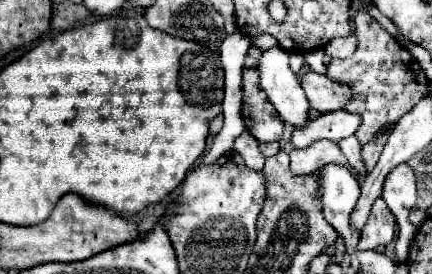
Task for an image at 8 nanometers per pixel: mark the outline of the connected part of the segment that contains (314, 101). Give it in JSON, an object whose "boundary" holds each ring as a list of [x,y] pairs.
{"boundary":[[[315,71],[301,75],[301,87],[309,99],[309,105],[319,113],[337,111],[349,99],[349,89],[335,81],[329,81],[325,75]]]}

